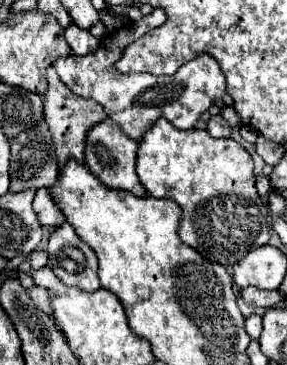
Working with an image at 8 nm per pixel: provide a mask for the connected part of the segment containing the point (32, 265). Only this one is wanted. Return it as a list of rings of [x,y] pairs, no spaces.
[[[35,250],[31,253],[30,261],[27,260],[27,263],[23,263],[22,265],[20,265],[18,271],[23,271],[31,275],[32,271],[35,271],[43,266],[46,266],[47,261],[47,252]]]

